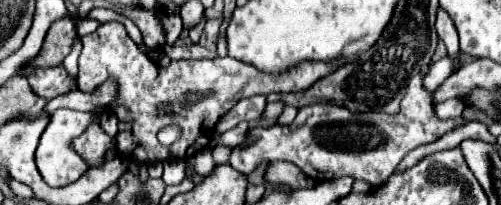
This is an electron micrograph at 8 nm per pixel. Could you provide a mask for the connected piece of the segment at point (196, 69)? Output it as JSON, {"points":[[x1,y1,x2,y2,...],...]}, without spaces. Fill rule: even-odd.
{"points":[[106,22,96,32,82,36,82,54,78,58,78,88,84,92,94,90,100,86,108,76,116,76,120,84,120,98,110,106,112,112,120,118,120,132,116,136,116,148,120,156,128,160,136,160,140,164,164,162,164,160,190,160,196,152,204,150,210,142,210,136,216,128,220,116,224,116,234,104,242,98,256,96,256,94,280,94,280,92,304,92,322,76,338,70,344,60,332,60,332,64,320,62,300,62,296,68,288,72,268,74,258,72,252,64,244,64,230,56,214,58,214,60,172,60,168,68,152,62,144,56,132,38,128,36,126,28,118,22],[214,90,214,96,200,100,192,108,180,108,180,98,184,92,208,92],[166,124,180,124,182,138,172,146,162,146,156,138,158,130]]}

